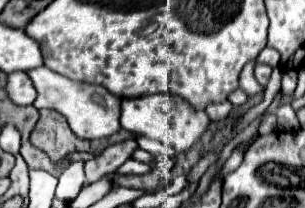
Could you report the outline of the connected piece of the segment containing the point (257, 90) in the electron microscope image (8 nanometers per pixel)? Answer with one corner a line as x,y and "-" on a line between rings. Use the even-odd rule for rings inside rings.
247,62
241,76
239,76
239,88
247,94
247,96
255,96
255,94
263,94
263,86
259,82
255,82
253,78
253,70
255,70
255,62

